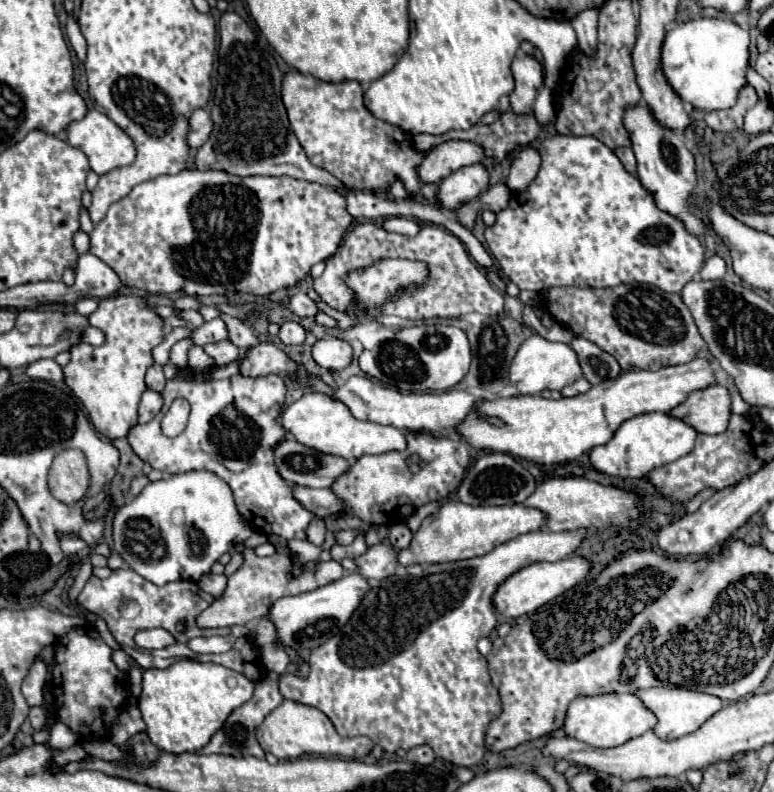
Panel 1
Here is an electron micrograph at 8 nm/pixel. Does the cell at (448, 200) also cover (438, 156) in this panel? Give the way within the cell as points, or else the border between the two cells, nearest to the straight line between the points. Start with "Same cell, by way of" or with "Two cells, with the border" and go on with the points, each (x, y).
Two cells, with the border (438, 184), (443, 179), (449, 177), (451, 173), (463, 167), (479, 164), (480, 162), (485, 163)

